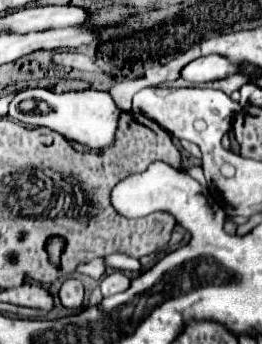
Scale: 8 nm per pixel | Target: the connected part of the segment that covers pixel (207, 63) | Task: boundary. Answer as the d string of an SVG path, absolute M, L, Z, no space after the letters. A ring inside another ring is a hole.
M207 55L207 57L199 57L191 63L187 63L179 75L183 81L187 81L191 85L201 85L201 83L225 79L225 77L237 75L237 73L243 73L243 71L231 69L231 61L223 61L223 57L219 57L219 55Z

